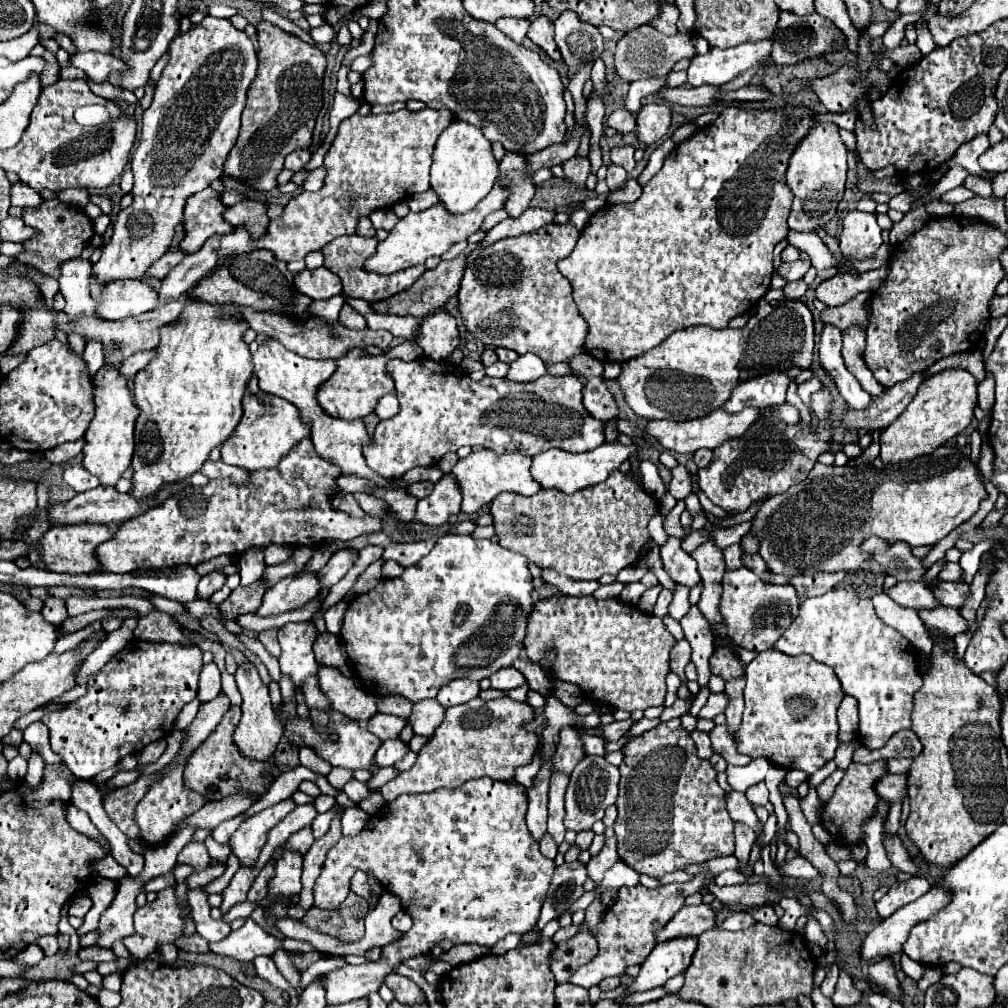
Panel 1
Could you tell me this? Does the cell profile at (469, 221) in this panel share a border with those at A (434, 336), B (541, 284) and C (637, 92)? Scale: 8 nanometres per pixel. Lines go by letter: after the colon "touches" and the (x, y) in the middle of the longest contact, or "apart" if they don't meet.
A: apart
B: apart
C: apart

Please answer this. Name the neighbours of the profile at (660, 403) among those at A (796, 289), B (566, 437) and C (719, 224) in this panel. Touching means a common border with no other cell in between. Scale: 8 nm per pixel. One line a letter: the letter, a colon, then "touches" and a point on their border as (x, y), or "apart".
A: touches (792, 299)
B: apart
C: touches (673, 333)

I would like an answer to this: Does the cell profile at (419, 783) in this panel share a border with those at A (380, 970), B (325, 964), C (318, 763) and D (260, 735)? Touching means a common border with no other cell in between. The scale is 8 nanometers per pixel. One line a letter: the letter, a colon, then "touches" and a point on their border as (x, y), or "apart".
A: touches (445, 787)
B: apart
C: apart
D: apart

